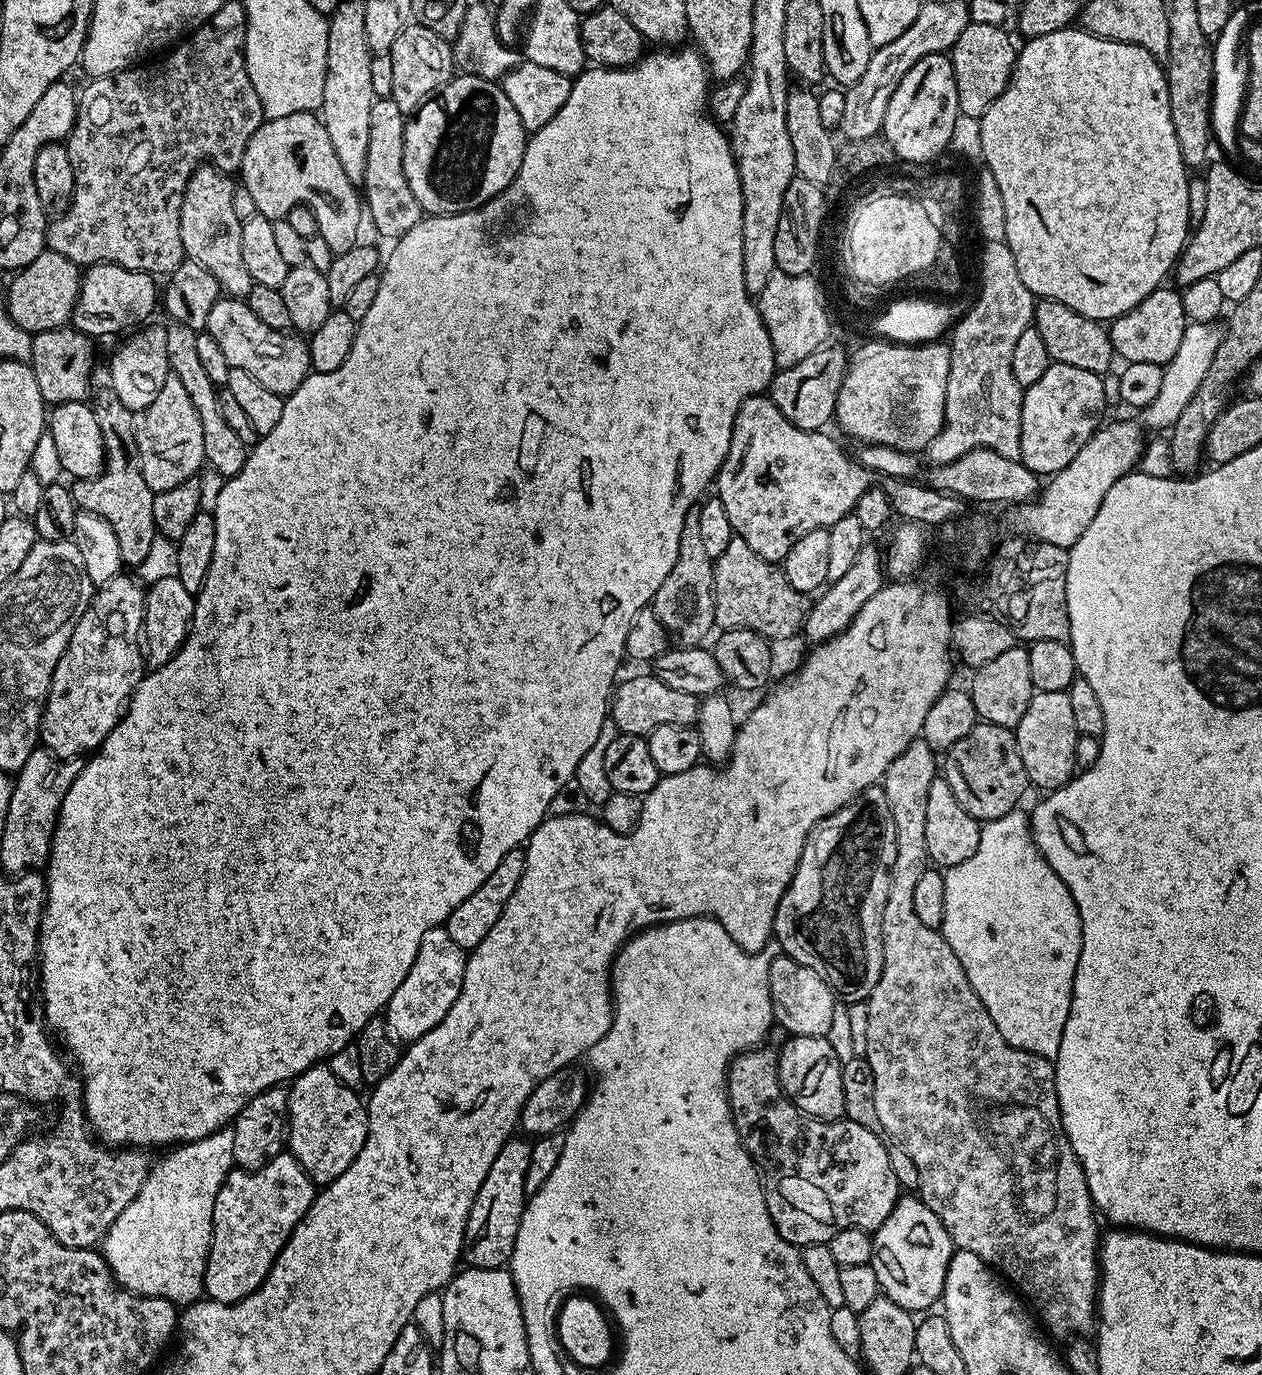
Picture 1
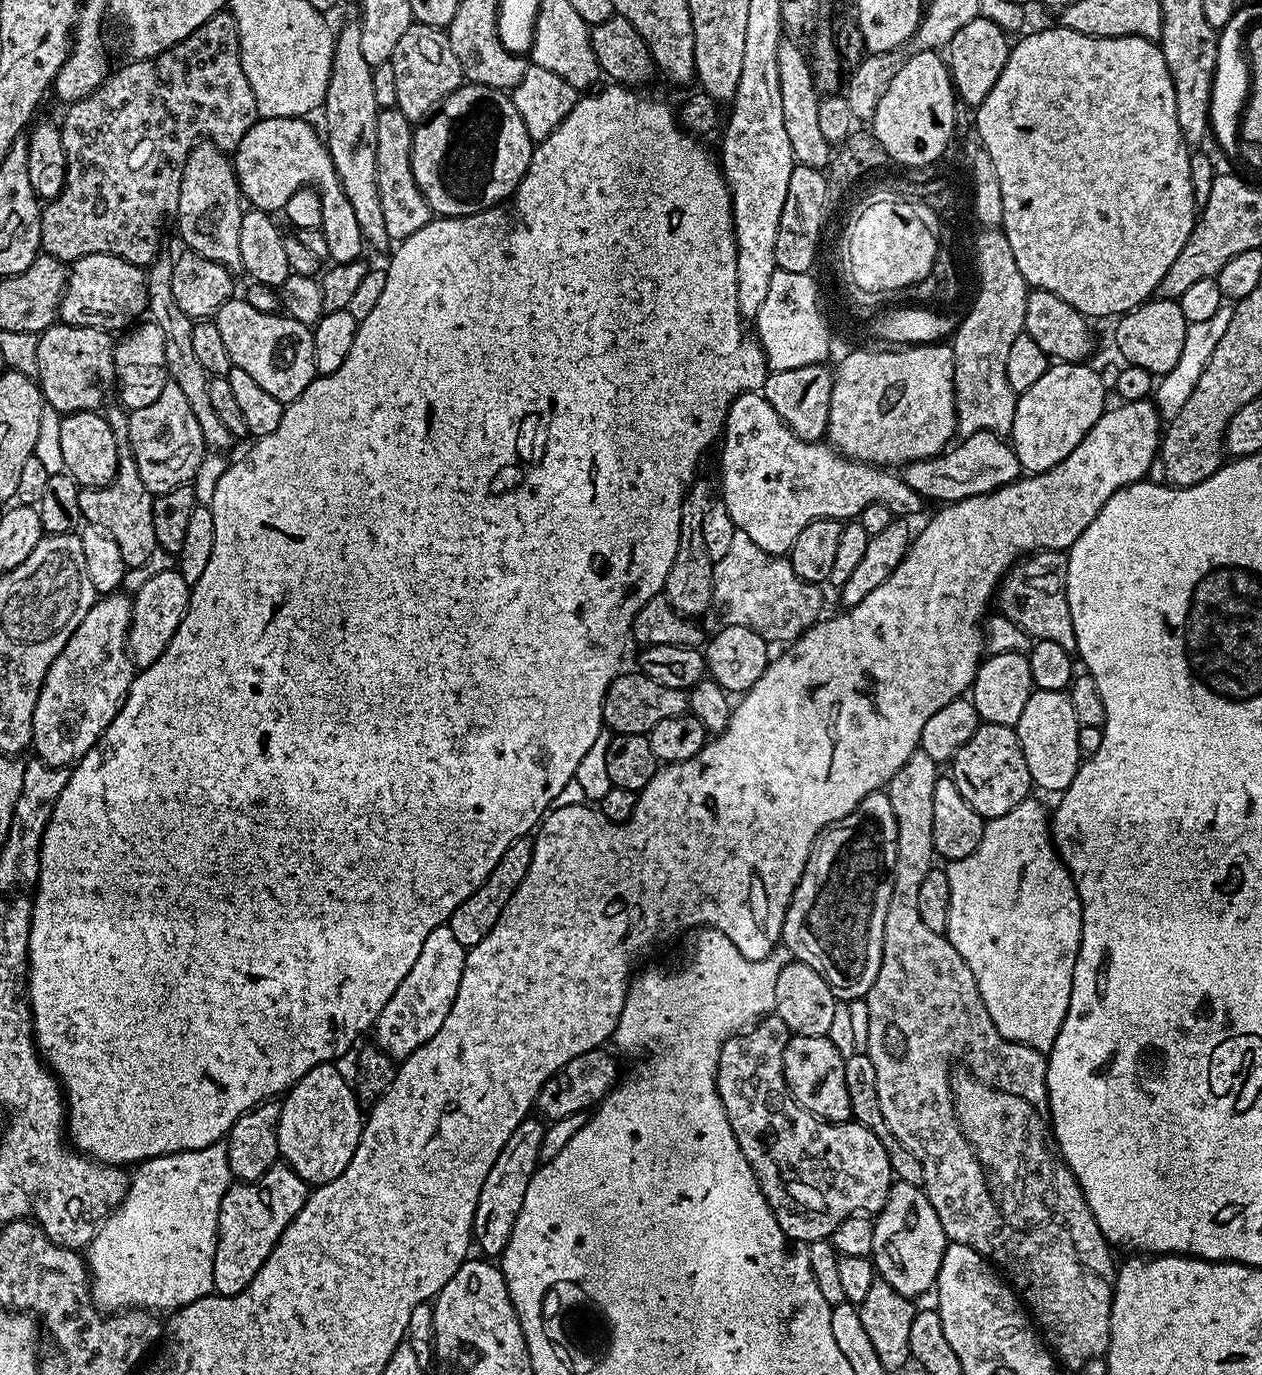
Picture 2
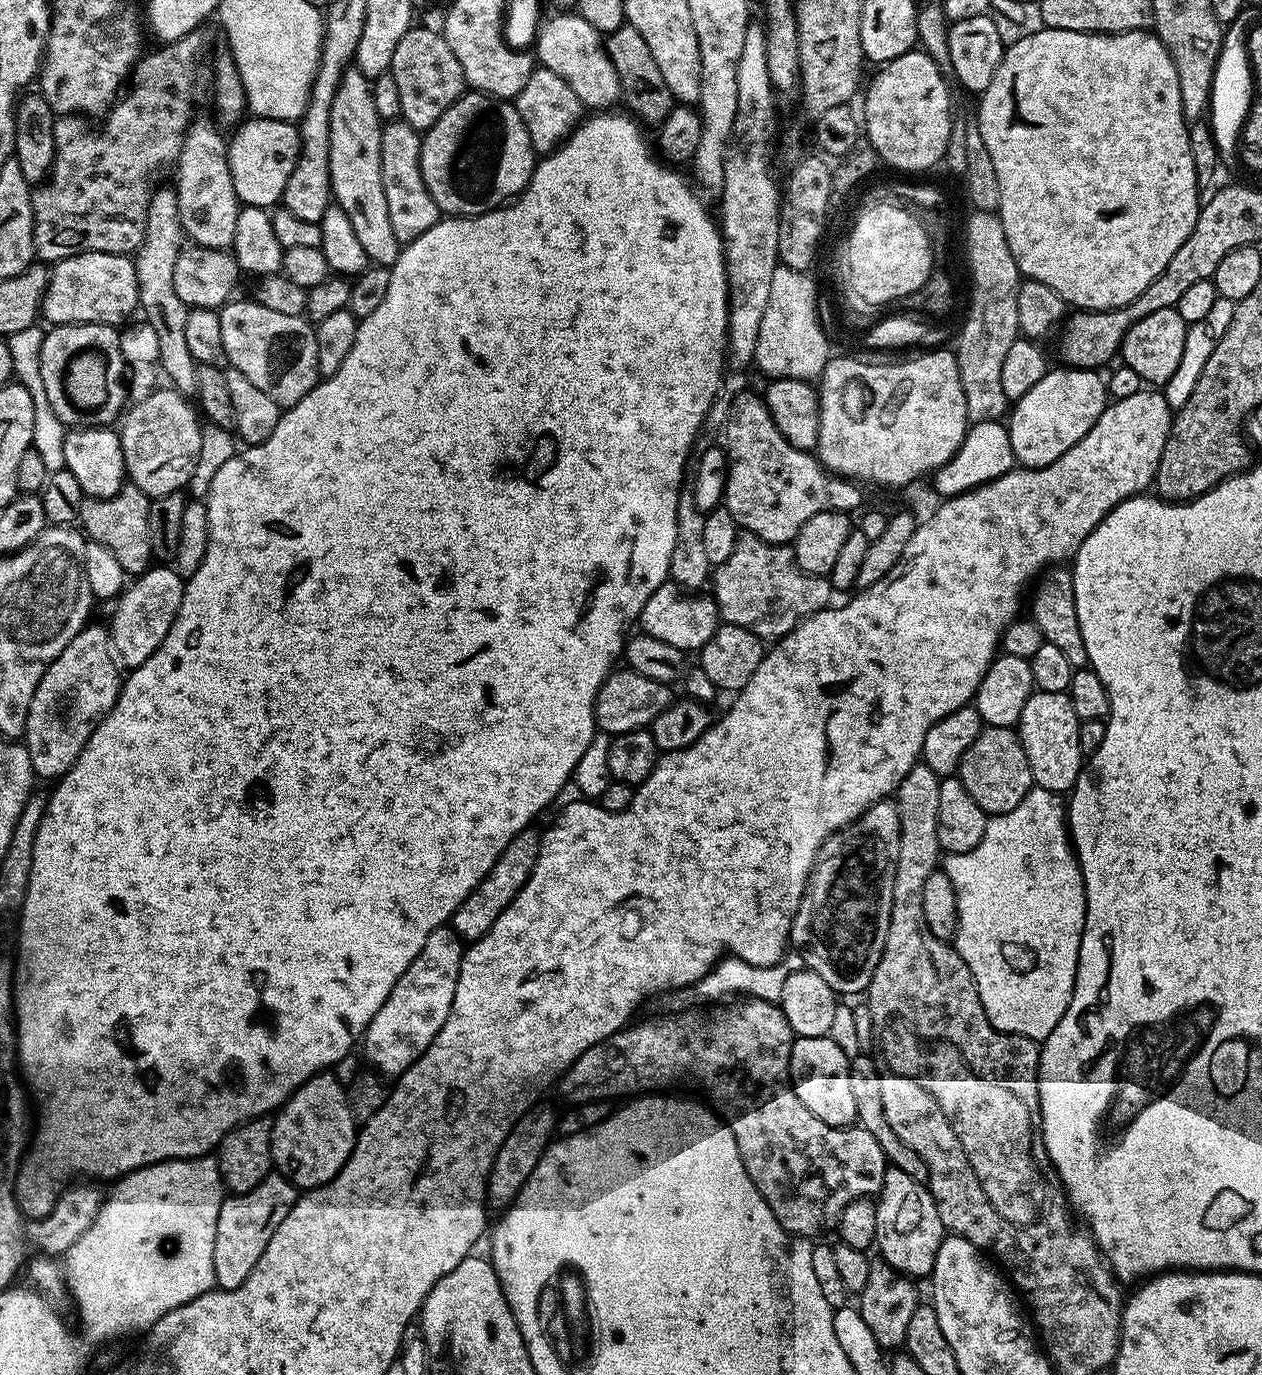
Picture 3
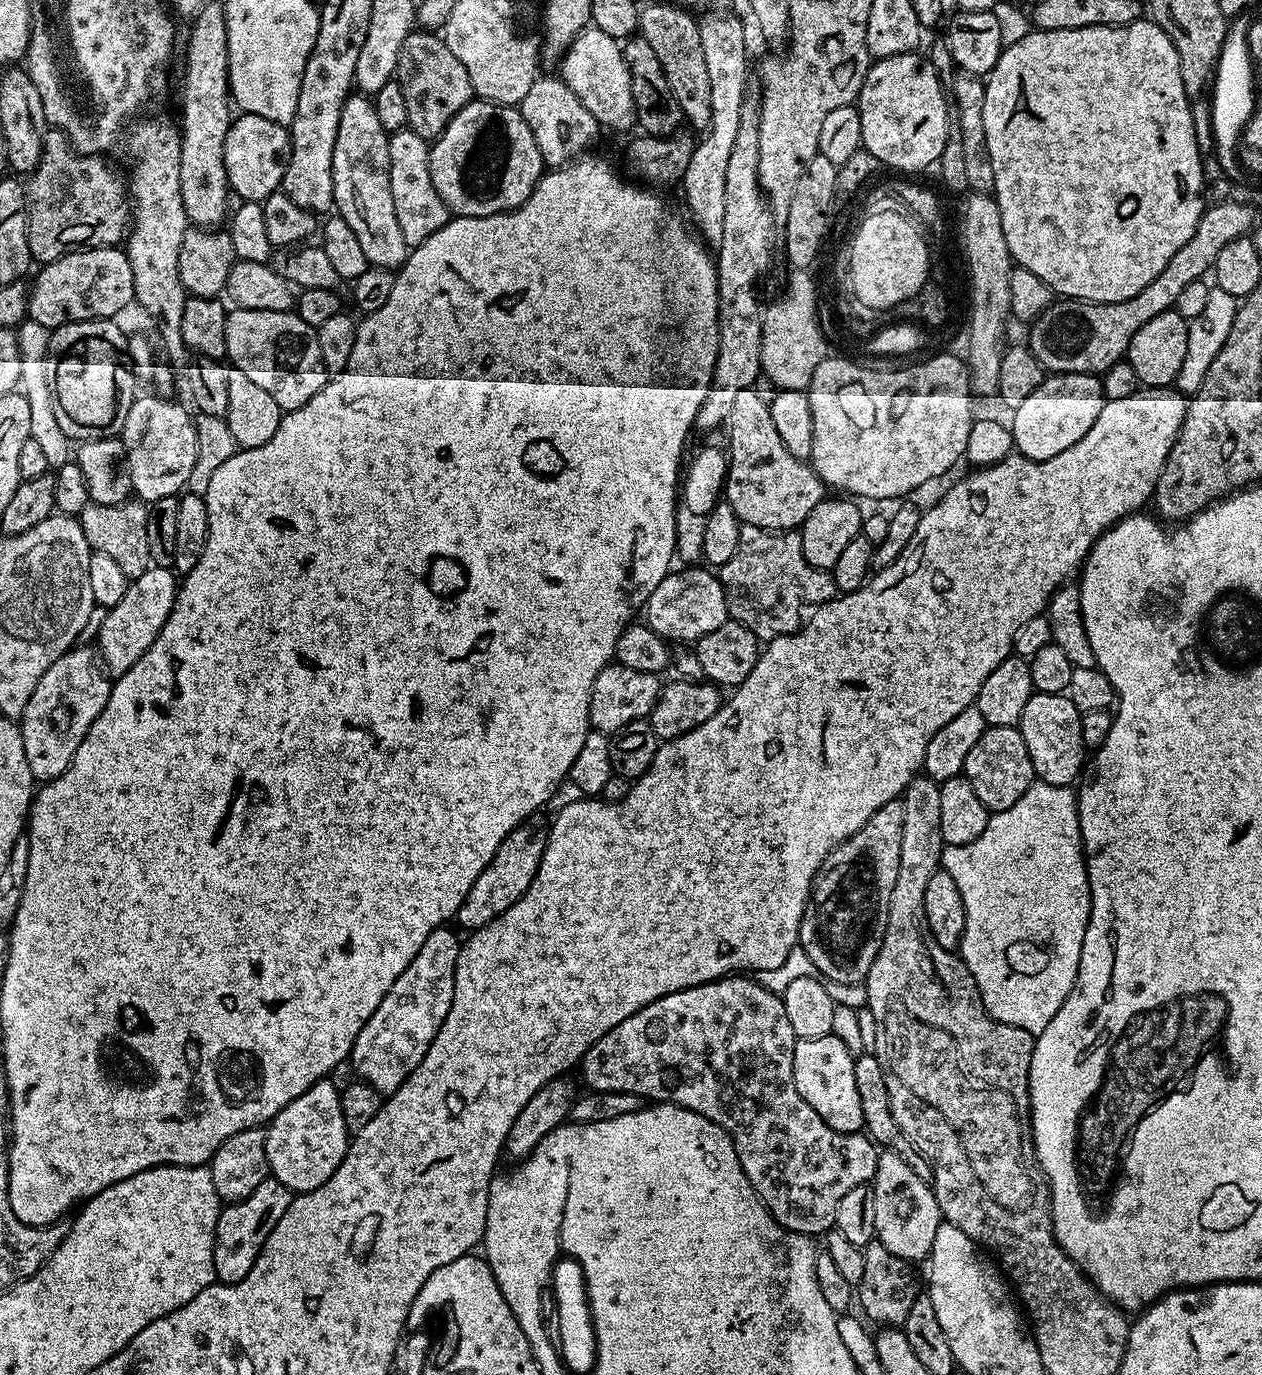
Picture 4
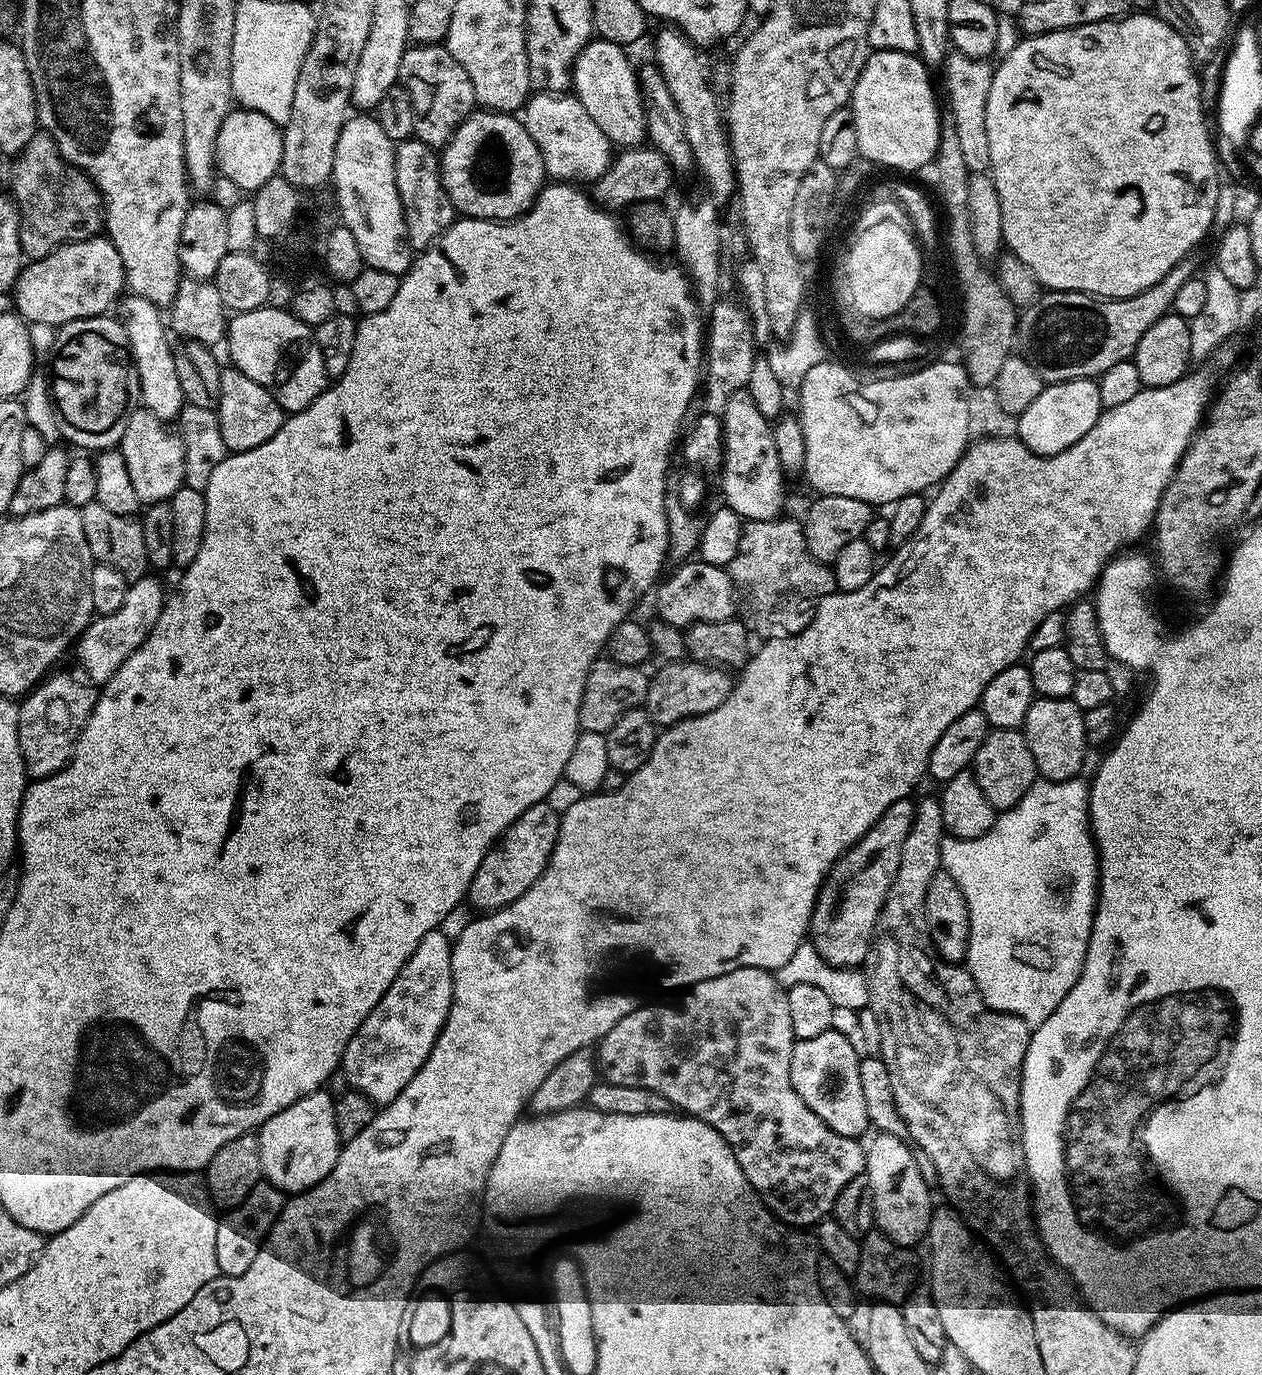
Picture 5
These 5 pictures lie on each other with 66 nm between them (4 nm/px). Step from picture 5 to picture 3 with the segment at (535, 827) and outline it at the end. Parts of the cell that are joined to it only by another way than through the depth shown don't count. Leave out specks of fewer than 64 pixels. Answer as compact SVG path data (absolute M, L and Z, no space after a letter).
M532 826L524 828L513 838L510 846L506 846L506 850L502 850L502 854L494 862L490 874L482 878L482 882L478 882L478 886L465 898L462 906L454 910L450 926L460 935L461 941L481 940L490 930L490 926L498 922L498 914L502 914L502 910L506 910L506 906L510 906L510 902L514 902L514 898L526 886L538 862L538 850L540 849L541 833L535 832L534 829L535 827Z

